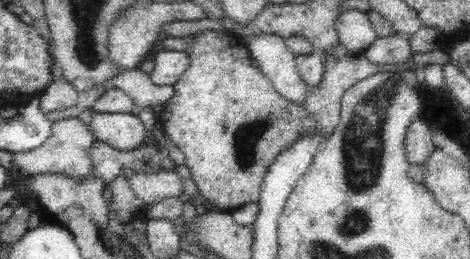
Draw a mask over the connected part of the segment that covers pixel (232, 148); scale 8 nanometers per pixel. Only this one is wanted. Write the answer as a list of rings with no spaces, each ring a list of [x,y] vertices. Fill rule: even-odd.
[[[205,31],[193,35],[193,41],[186,50],[191,59],[187,71],[175,82],[174,95],[162,105],[161,118],[164,134],[185,154],[186,165],[191,169],[192,181],[197,185],[199,192],[209,201],[210,205],[217,206],[221,212],[232,212],[248,203],[257,203],[260,196],[260,187],[263,176],[271,164],[271,160],[287,148],[287,144],[295,142],[297,138],[314,131],[323,133],[329,138],[340,122],[340,108],[343,94],[349,88],[369,76],[379,72],[403,74],[413,70],[419,64],[425,66],[445,66],[450,63],[450,57],[441,50],[428,53],[413,53],[411,63],[397,65],[376,65],[364,56],[364,53],[349,53],[341,58],[334,57],[331,51],[321,54],[324,60],[324,74],[321,83],[311,89],[311,96],[304,107],[297,108],[282,98],[263,75],[260,68],[250,66],[252,58],[246,45],[239,37],[227,32]]]

